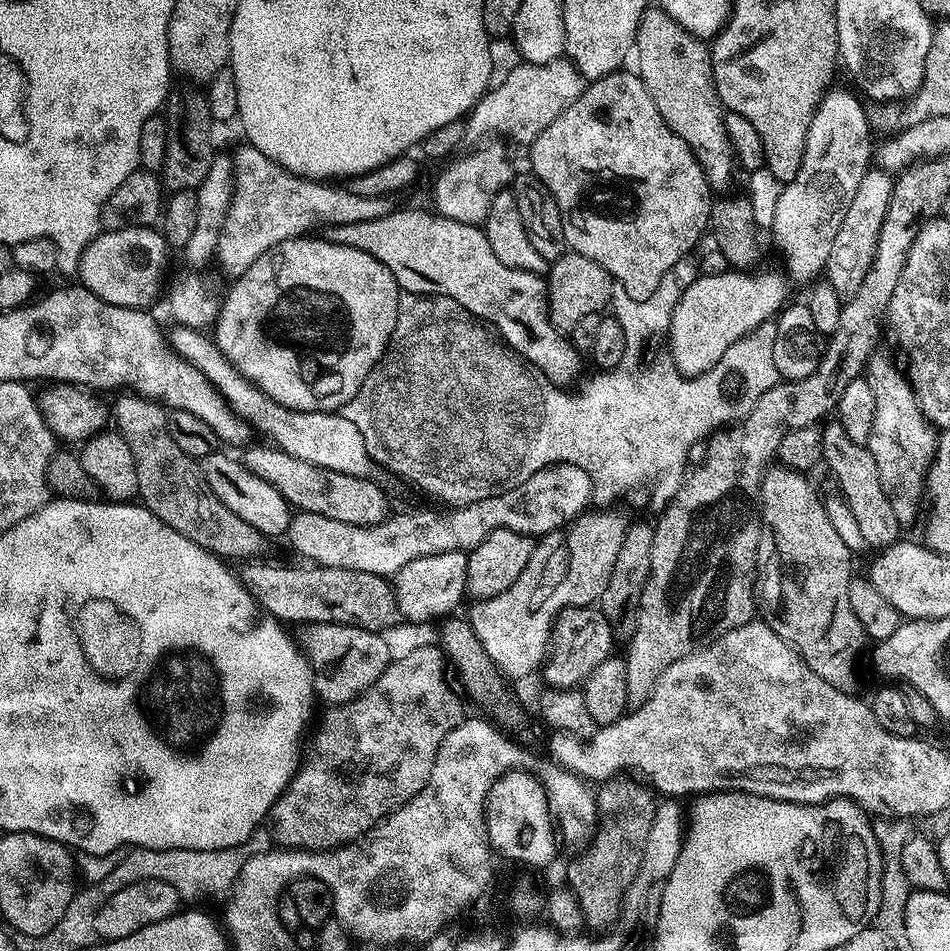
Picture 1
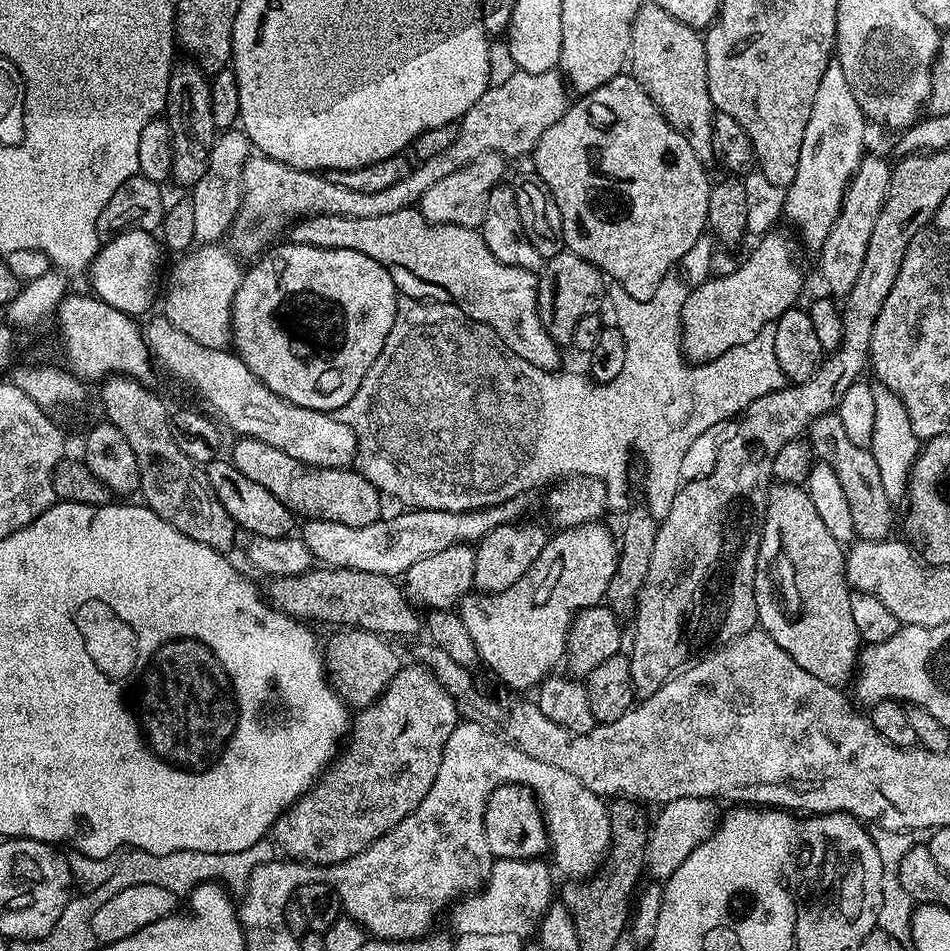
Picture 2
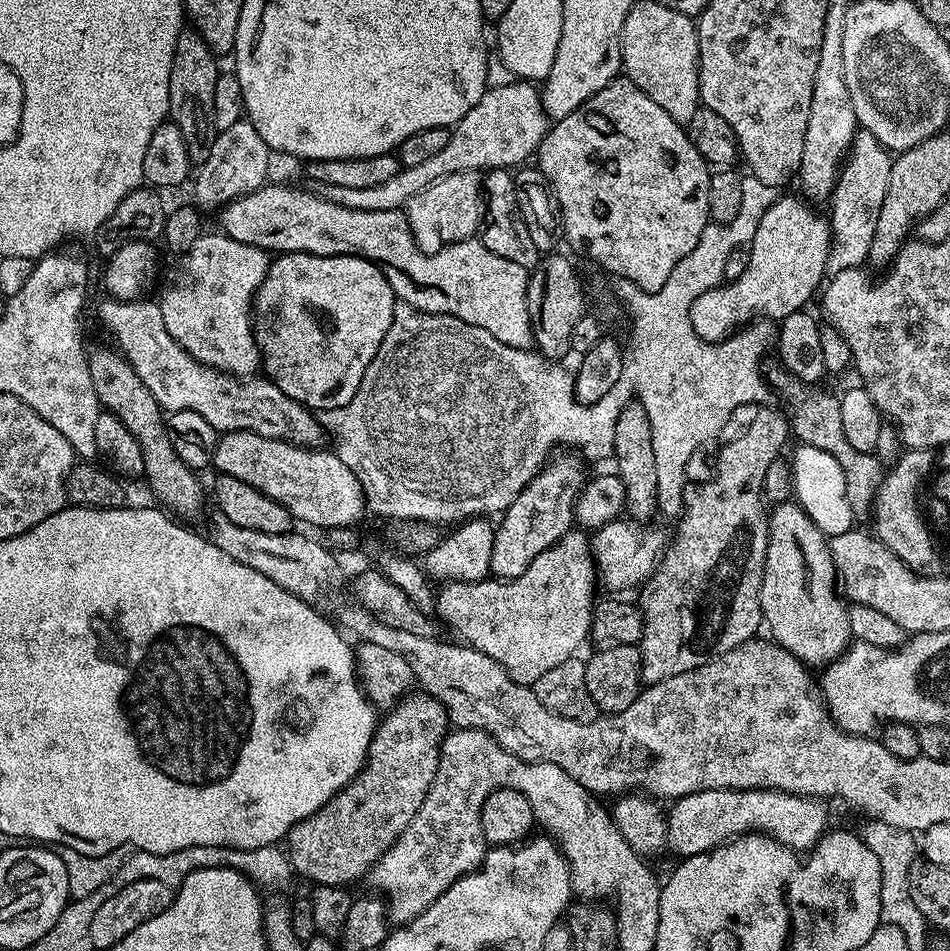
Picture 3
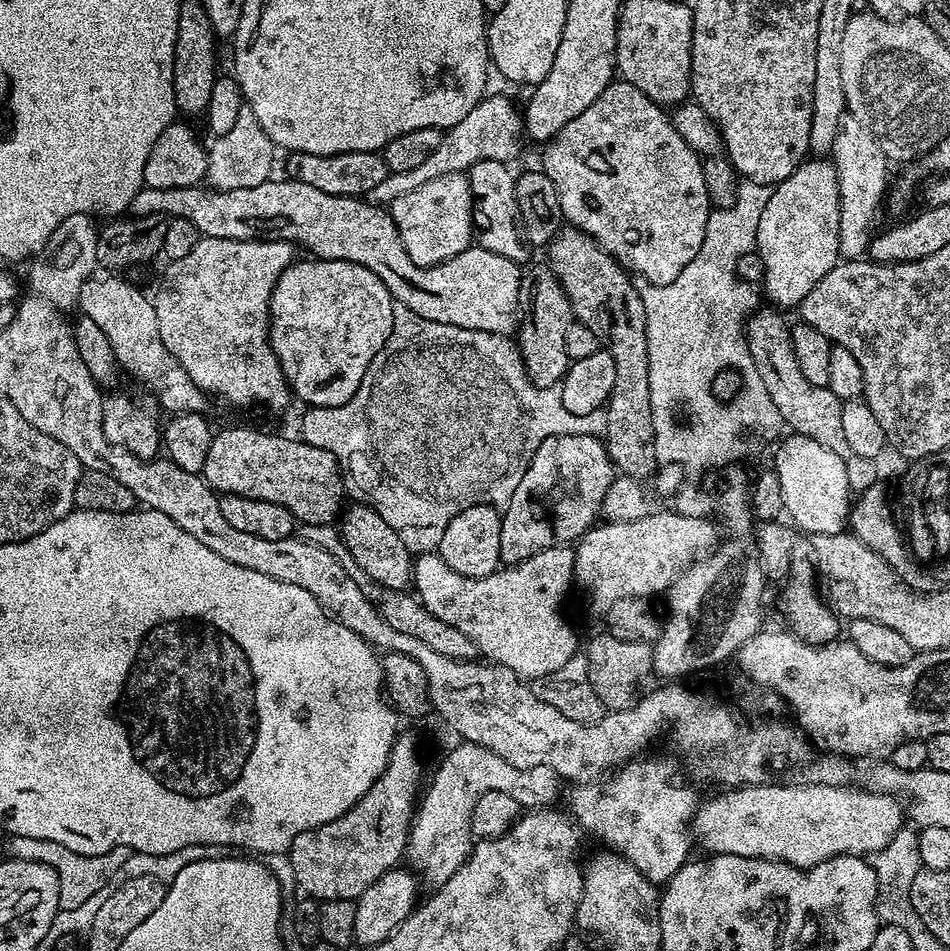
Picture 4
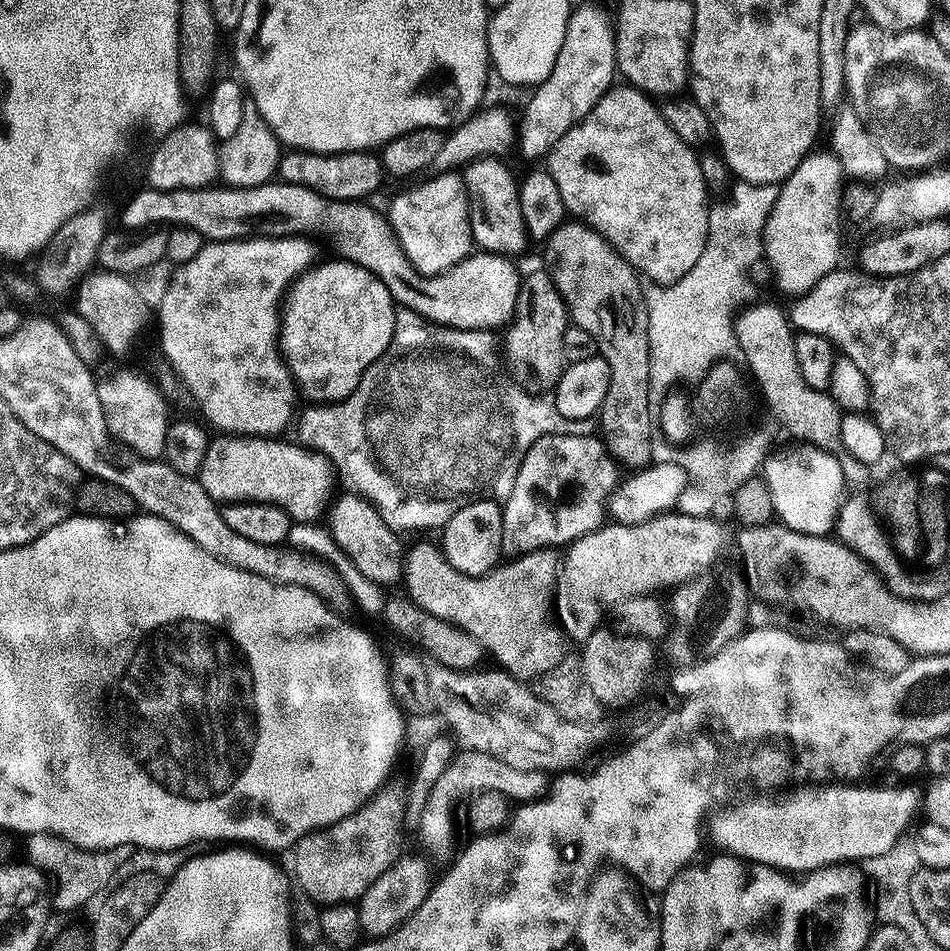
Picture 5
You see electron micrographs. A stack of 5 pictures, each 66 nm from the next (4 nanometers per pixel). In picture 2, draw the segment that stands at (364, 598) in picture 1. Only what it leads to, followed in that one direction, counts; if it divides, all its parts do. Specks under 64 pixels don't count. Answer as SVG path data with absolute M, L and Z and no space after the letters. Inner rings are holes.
M316 566L311 570L302 573L300 576L278 576L267 581L268 592L266 588L266 596L273 608L284 612L287 616L291 616L294 620L301 622L313 622L317 620L320 624L340 624L336 626L351 626L352 628L360 628L364 632L374 632L385 638L393 638L392 636L412 636L416 631L422 628L422 618L414 612L412 602L404 595L403 587L393 577L383 576L382 574L370 574L366 570L354 570L353 568L329 568L327 566Z

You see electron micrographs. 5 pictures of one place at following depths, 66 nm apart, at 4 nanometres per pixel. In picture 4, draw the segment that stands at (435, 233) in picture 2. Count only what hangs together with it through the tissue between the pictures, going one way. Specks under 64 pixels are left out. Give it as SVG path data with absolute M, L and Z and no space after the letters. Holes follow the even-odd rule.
M270 178L258 186L239 188L217 192L204 186L195 188L150 188L143 187L134 198L130 209L133 217L165 216L168 218L186 218L198 226L201 237L230 238L231 240L282 240L285 244L305 248L305 253L318 260L349 260L355 264L366 266L390 290L393 301L404 304L414 314L426 318L430 322L442 322L462 326L466 330L493 332L501 338L515 333L518 328L518 290L522 268L510 258L502 258L502 254L490 254L490 250L479 246L469 246L454 258L433 268L420 268L406 254L402 238L398 234L398 226L392 221L391 211L381 205L354 196L335 196L326 194L314 186L306 186L306 182L298 182L287 178Z

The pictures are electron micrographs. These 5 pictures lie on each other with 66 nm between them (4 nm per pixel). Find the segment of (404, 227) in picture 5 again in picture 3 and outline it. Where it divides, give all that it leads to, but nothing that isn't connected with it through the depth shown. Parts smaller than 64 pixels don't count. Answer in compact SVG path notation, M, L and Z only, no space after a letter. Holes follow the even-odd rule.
M459 172L434 182L422 194L414 194L406 206L408 225L416 245L428 256L442 250L445 244L471 240L477 235L486 215L486 200L482 195L480 172Z

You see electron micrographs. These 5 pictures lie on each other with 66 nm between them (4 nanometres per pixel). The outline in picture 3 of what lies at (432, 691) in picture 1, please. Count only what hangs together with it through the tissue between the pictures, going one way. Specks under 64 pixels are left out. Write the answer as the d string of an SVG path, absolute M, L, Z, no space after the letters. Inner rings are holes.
M423 690L413 691L411 694L404 697L395 708L387 713L388 716L379 721L376 726L376 733L372 735L372 745L368 747L368 759L364 761L364 767L361 768L355 780L351 780L339 794L326 806L322 806L318 811L306 818L302 822L298 822L288 832L286 837L286 851L288 858L292 864L293 871L302 877L314 882L313 885L319 887L345 887L352 885L351 883L358 878L363 879L368 872L371 871L373 865L380 860L384 852L388 848L394 846L397 838L406 830L406 826L410 826L410 822L414 818L414 814L418 814L418 810L422 806L422 802L426 802L426 794L431 790L432 783L436 781L438 774L438 766L440 765L440 747L444 745L444 738L450 731L450 721L448 718L448 710L444 708L434 697L428 695Z

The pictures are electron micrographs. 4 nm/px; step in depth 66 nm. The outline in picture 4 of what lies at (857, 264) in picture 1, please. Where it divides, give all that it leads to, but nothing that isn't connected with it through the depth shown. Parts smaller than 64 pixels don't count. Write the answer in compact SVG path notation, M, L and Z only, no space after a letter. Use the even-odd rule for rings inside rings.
M845 115L840 123L838 138L834 138L834 146L830 159L836 166L838 186L840 187L840 217L838 218L838 246L841 257L860 258L868 251L868 243L874 235L872 223L880 212L880 203L886 200L888 188L888 167L890 161L878 138L858 122L858 118Z

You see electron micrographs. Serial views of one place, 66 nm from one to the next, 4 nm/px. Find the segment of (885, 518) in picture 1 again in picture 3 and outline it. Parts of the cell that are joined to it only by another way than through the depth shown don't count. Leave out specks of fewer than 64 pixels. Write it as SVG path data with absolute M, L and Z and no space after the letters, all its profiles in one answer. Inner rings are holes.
M783 370L777 372L768 372L766 379L773 389L776 388L780 391L782 399L788 403L787 411L790 413L790 432L793 437L796 436L800 444L805 444L810 447L817 447L830 454L842 466L842 471L846 480L846 495L847 501L853 508L853 514L857 521L867 521L872 511L872 506L876 502L876 495L880 489L880 484L884 480L886 471L885 465L880 465L881 457L871 452L863 452L862 450L854 450L854 446L850 446L850 441L846 439L846 433L842 427L842 406L840 405L839 395L833 394L830 396L828 393L823 392L823 387L804 384L798 378L794 378L790 373Z

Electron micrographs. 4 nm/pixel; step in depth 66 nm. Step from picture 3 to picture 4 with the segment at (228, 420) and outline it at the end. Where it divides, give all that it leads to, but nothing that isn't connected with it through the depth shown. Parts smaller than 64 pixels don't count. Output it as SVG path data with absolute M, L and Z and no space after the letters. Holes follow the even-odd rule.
M96 274L82 286L78 305L79 311L89 316L106 334L116 355L116 363L125 373L129 372L136 380L145 384L147 391L154 397L157 405L165 413L181 412L203 413L205 393L182 370L178 358L166 350L162 334L158 330L158 314L155 303L148 300L132 284L127 284L116 274Z

